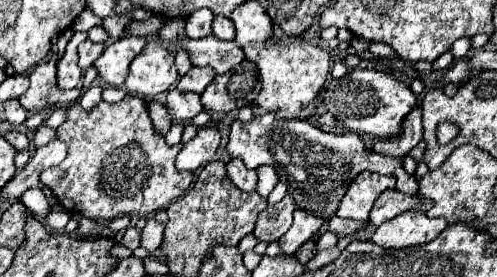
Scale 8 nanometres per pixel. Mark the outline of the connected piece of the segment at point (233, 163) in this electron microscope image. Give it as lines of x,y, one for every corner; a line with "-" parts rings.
232,158
228,164
226,164
226,172
228,172
228,178
234,186
238,186
240,190
244,192
252,192
256,188
256,170
248,170
244,166
244,162
240,158

